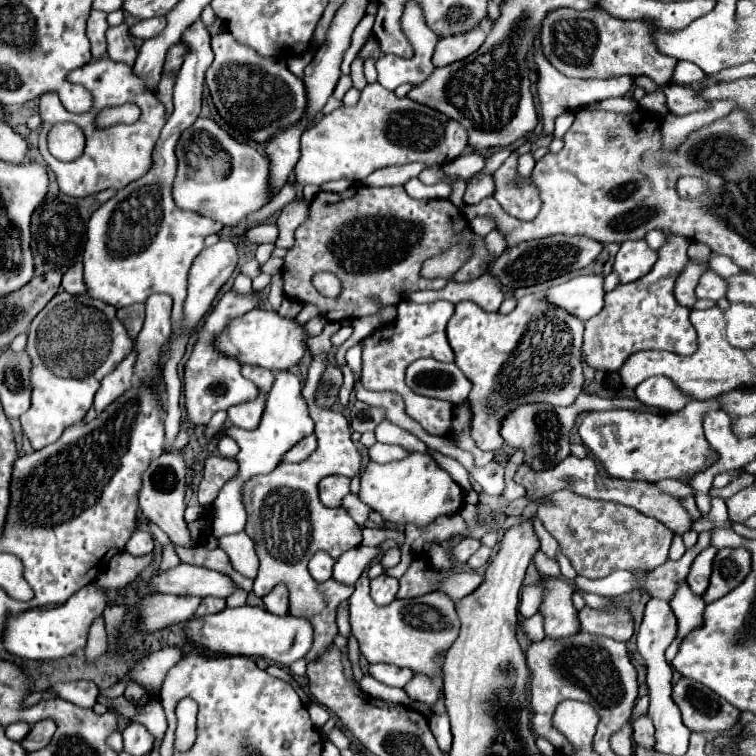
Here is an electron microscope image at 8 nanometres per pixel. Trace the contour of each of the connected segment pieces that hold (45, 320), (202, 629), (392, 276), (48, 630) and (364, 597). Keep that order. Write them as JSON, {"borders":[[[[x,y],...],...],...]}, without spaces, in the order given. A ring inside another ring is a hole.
{"borders":[[[[58,292],[44,306],[28,330],[26,352],[32,360],[32,406],[20,416],[22,430],[34,450],[56,442],[68,426],[86,416],[100,380],[132,352],[132,346],[134,338],[116,318],[116,308],[98,298]]],[[[260,606],[226,608],[208,618],[192,618],[188,620],[186,636],[192,644],[204,646],[206,650],[216,654],[240,654],[248,658],[260,656],[282,666],[290,666],[292,662],[306,658],[314,642],[312,624],[308,622],[308,618],[296,618],[292,614],[286,616],[268,614],[268,610]]],[[[352,186],[346,192],[320,192],[312,200],[310,218],[296,230],[296,242],[284,256],[284,292],[288,298],[298,302],[312,302],[322,310],[330,322],[340,322],[348,318],[360,318],[376,314],[384,306],[396,306],[416,290],[424,288],[442,288],[446,280],[426,280],[420,276],[422,262],[448,250],[456,242],[470,242],[476,244],[476,252],[464,264],[464,268],[454,276],[456,282],[468,282],[488,272],[494,258],[486,250],[484,238],[474,234],[466,216],[458,206],[450,200],[416,200],[410,198],[404,186],[384,186],[384,188],[370,188],[370,186]],[[328,270],[342,280],[342,294],[338,298],[326,298],[318,294],[312,286],[312,274]]],[[[88,584],[74,592],[66,604],[54,608],[36,608],[18,614],[8,622],[8,634],[4,634],[4,646],[10,654],[28,660],[60,660],[78,650],[86,648],[86,638],[92,622],[102,616],[104,608],[110,606],[108,594],[96,584]]],[[[366,574],[356,582],[356,590],[350,598],[350,624],[352,634],[358,638],[360,652],[370,664],[384,662],[400,668],[412,668],[414,672],[426,674],[430,678],[442,676],[440,654],[454,644],[460,632],[460,620],[454,602],[446,594],[430,592],[420,598],[394,600],[388,606],[378,606],[370,598]]]]}

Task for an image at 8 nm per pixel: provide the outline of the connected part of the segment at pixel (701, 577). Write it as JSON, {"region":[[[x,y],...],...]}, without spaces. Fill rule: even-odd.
{"region":[[[710,546],[706,548],[700,556],[696,556],[692,568],[690,568],[690,574],[688,574],[688,586],[692,588],[694,594],[702,596],[708,588],[708,580],[710,580],[710,574],[712,574],[712,562],[714,562],[714,556],[716,556],[716,548]]]}

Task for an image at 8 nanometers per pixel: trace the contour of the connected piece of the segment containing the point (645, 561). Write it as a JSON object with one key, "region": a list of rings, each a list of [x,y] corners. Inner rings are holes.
{"region":[[[570,490],[550,496],[552,506],[538,506],[536,518],[558,540],[562,554],[586,578],[604,578],[614,570],[652,570],[668,560],[672,532],[630,506],[580,498]]]}

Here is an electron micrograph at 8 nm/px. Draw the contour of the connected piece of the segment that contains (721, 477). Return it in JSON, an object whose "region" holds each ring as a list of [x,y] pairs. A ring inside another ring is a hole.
{"region":[[[738,468],[731,471],[723,472],[715,476],[712,486],[714,488],[722,488],[728,485],[732,479],[738,475],[741,475],[744,472],[744,468]]]}

